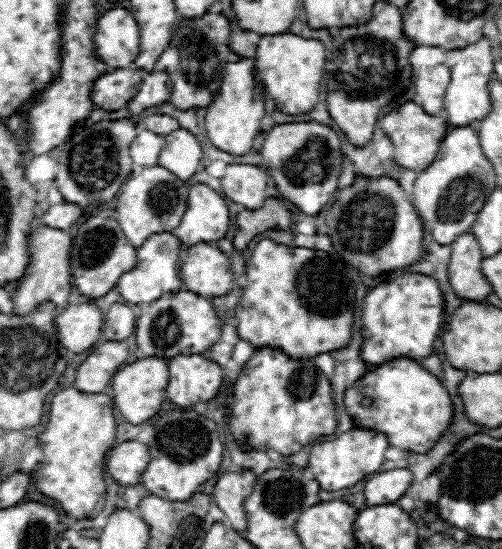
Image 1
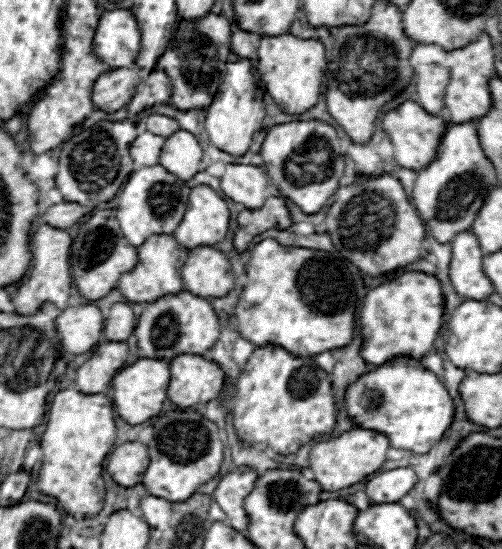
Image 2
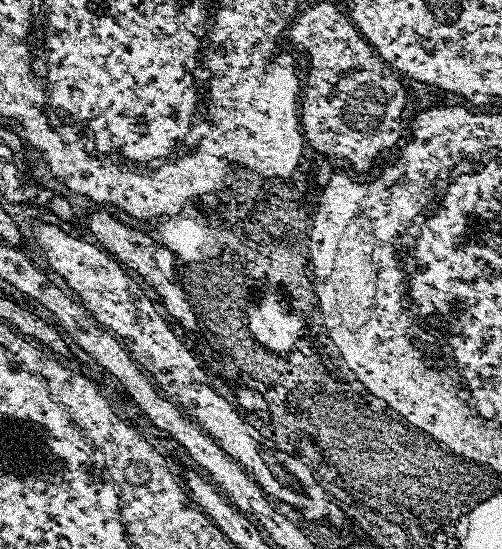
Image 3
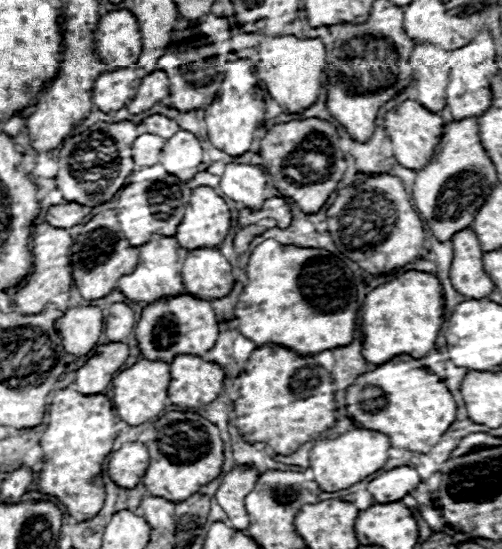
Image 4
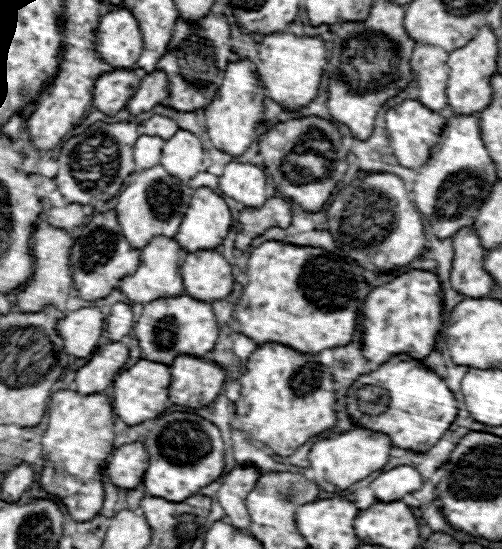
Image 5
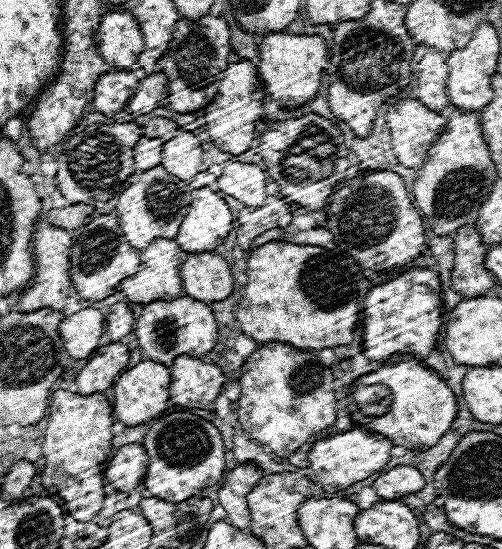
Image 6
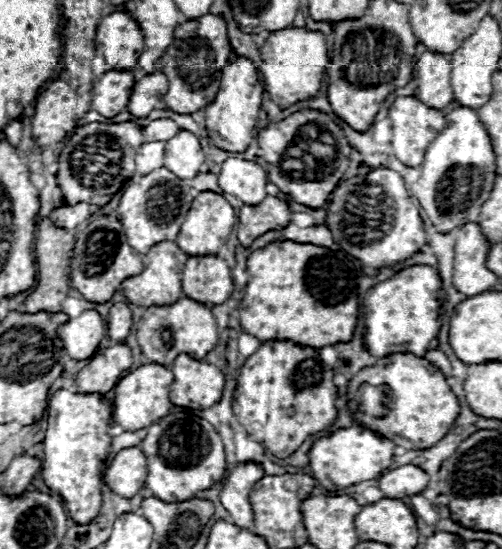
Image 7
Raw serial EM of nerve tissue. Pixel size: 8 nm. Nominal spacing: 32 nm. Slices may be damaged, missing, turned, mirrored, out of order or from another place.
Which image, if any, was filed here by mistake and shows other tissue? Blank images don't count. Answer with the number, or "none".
3

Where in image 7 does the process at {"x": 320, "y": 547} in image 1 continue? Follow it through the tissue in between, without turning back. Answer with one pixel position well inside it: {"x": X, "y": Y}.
{"x": 330, "y": 522}

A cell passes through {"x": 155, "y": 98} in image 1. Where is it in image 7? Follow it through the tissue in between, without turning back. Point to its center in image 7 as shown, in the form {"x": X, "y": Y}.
{"x": 149, "y": 91}

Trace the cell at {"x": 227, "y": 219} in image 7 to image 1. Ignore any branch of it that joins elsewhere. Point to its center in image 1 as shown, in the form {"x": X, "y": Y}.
{"x": 207, "y": 220}

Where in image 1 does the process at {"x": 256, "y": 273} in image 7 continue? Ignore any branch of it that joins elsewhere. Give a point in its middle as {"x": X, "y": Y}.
{"x": 303, "y": 300}

